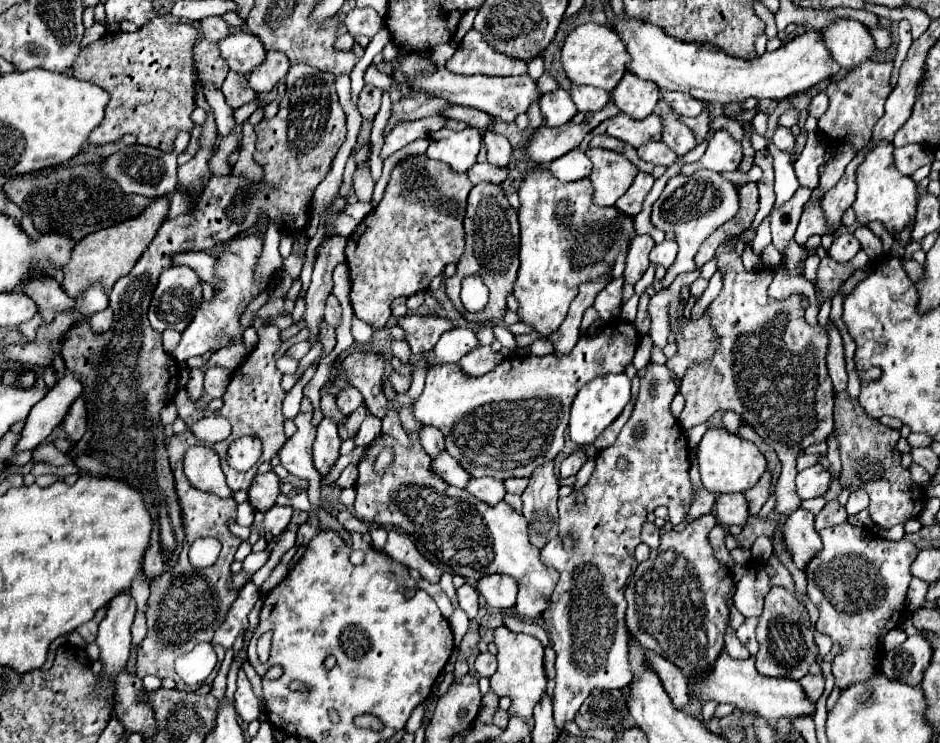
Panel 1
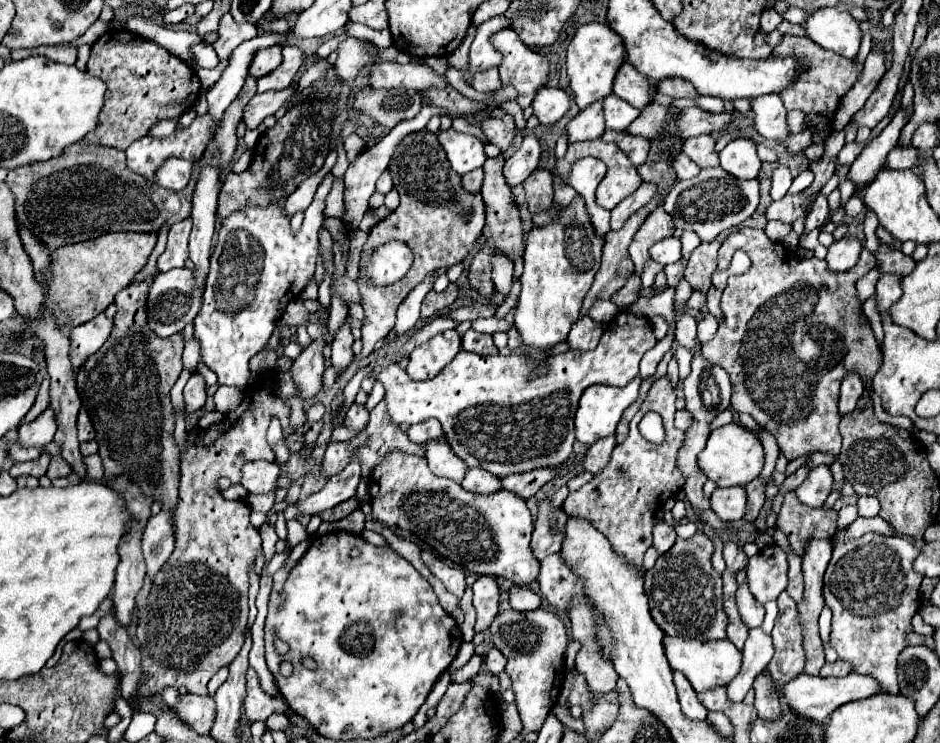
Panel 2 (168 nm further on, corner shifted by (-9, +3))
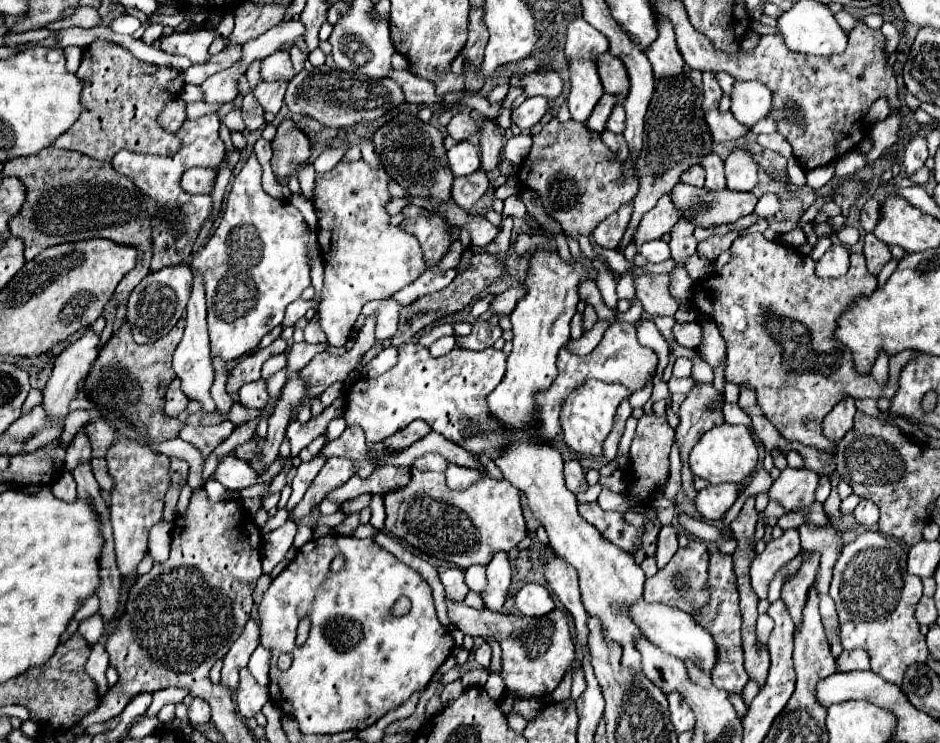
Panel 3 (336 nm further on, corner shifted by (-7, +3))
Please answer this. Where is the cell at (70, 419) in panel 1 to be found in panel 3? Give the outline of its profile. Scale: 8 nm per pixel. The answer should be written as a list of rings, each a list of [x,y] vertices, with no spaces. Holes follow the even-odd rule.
[[[82,427],[82,429],[76,433],[74,441],[70,443],[70,447],[68,447],[68,451],[66,451],[66,469],[72,471],[80,461],[90,461],[90,459],[92,459],[90,451],[92,451],[92,449],[90,449],[88,433],[86,433],[86,429]]]

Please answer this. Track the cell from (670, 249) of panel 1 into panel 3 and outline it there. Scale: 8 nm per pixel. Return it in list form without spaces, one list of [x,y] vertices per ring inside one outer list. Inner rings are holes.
[[[654,239],[642,245],[640,253],[650,261],[650,263],[662,263],[670,259],[670,247],[664,239]]]

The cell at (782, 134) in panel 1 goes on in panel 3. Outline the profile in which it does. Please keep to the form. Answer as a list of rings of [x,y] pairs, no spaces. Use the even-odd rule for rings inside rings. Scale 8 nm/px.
[[[736,81],[732,91],[732,115],[752,129],[772,111],[772,93],[758,81]]]

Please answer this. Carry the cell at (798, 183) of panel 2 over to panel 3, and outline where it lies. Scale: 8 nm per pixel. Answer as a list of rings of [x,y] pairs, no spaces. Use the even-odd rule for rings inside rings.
[[[769,193],[763,195],[755,207],[754,213],[760,218],[773,215],[781,208],[781,201],[775,194]]]

